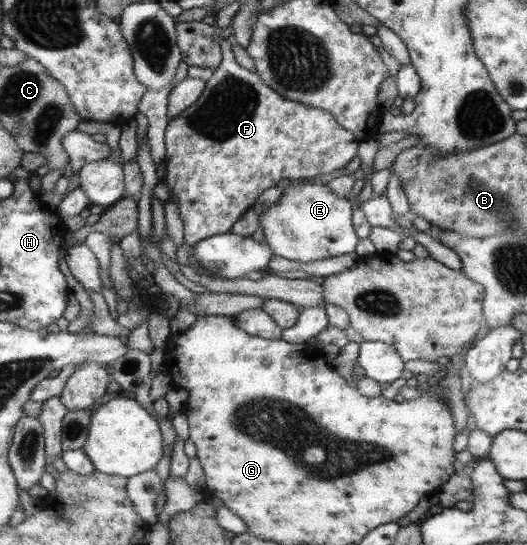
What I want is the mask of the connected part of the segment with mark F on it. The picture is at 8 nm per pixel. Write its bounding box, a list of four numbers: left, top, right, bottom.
[162,39,360,267]

